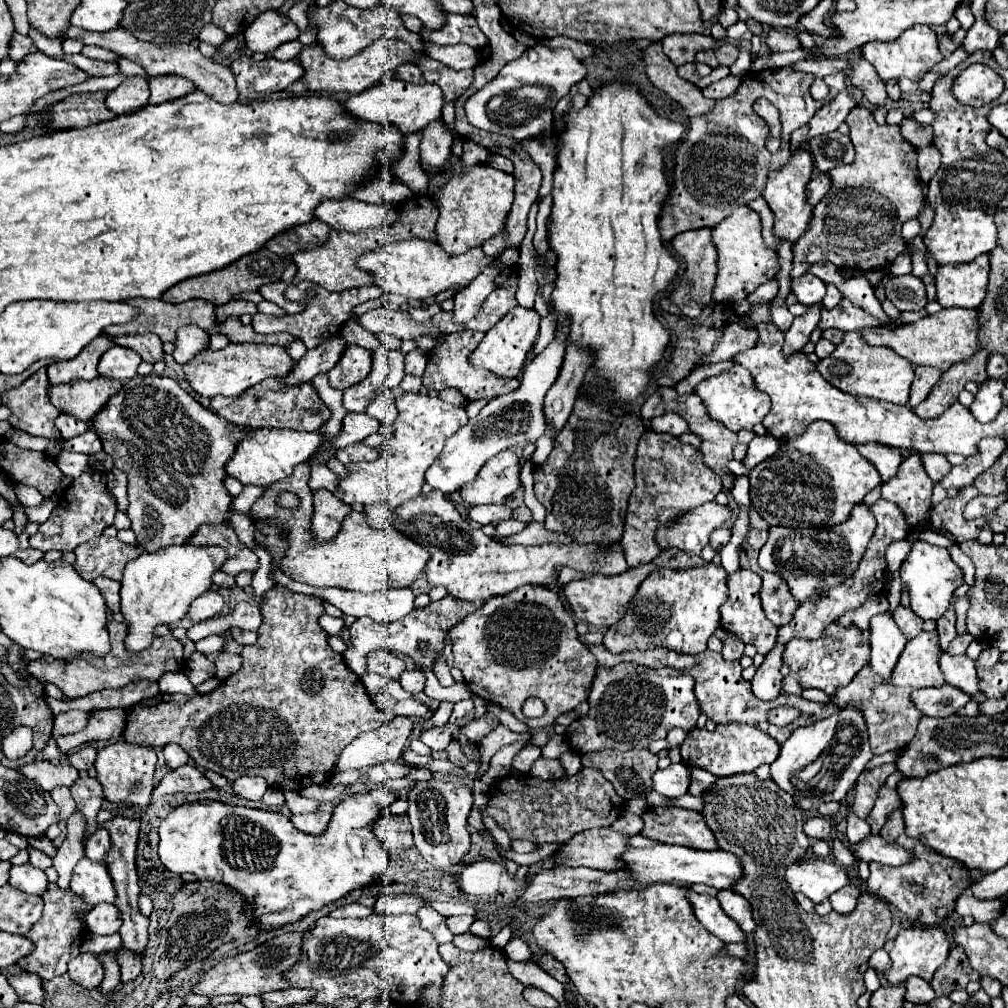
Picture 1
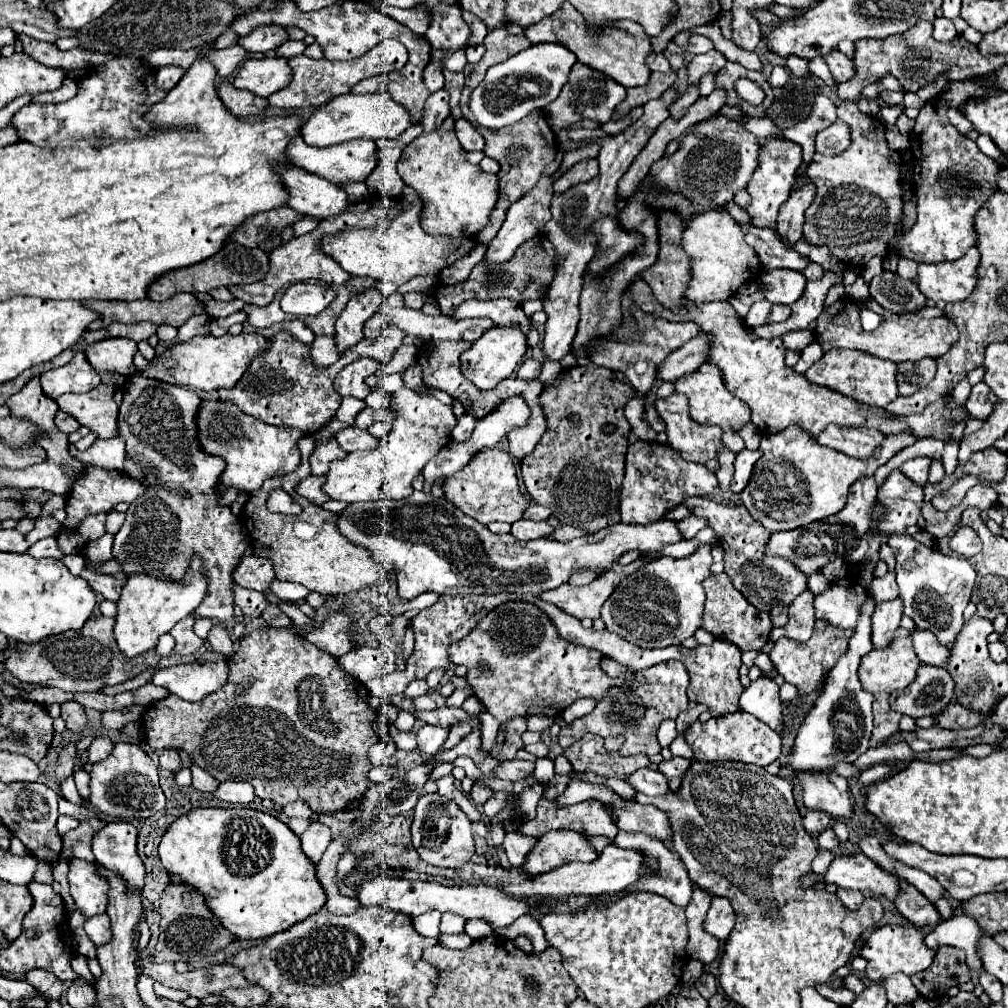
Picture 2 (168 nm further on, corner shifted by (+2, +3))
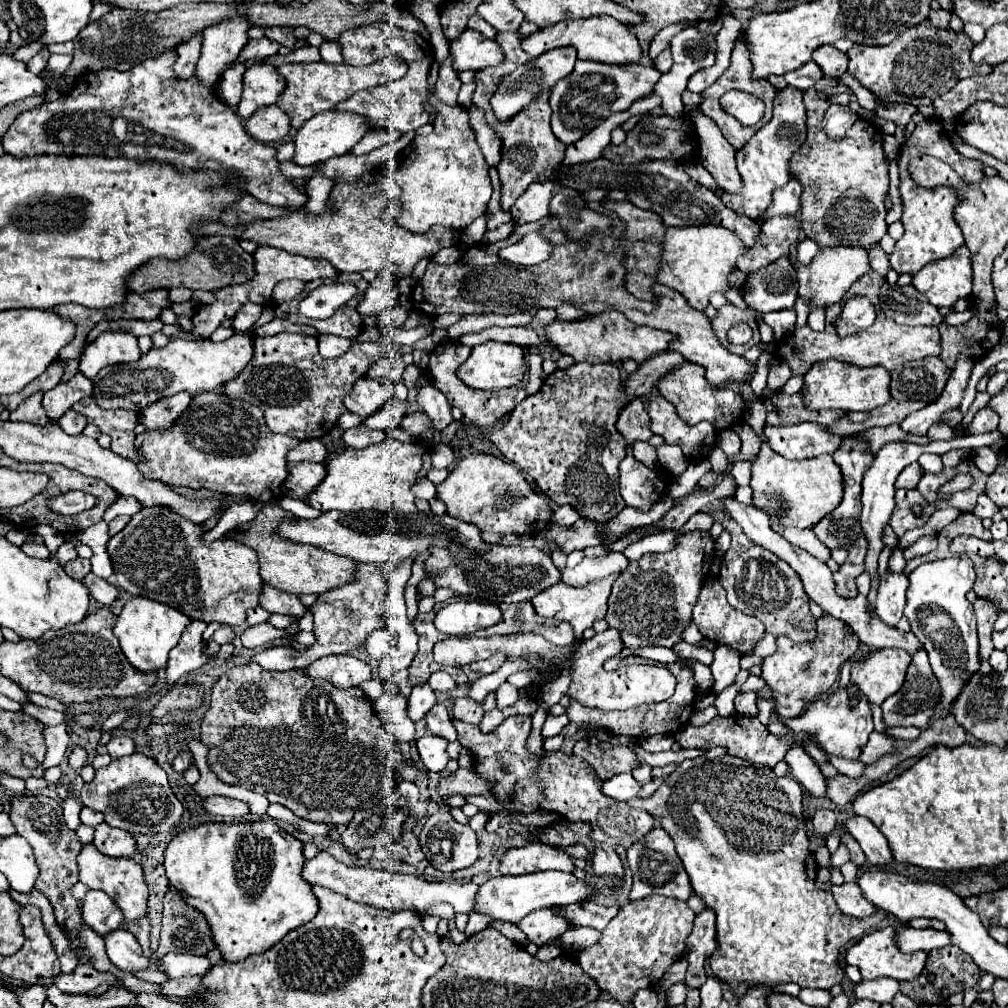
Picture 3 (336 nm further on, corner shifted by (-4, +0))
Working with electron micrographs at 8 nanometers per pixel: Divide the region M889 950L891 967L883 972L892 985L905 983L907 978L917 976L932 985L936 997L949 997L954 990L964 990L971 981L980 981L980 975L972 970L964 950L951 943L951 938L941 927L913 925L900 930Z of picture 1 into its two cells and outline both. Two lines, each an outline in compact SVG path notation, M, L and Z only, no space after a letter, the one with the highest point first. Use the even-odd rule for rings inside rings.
M913 925L911 928L900 930L894 939L895 944L889 950L889 958L891 967L883 972L883 976L887 978L887 982L892 985L900 985L905 983L907 978L917 976L924 980L931 981L933 974L936 974L937 968L945 961L952 948L951 938L944 932L941 927L923 927L921 925Z
M953 944L947 961L937 968L929 984L936 997L949 997L954 990L964 990L971 981L980 981L980 975L972 970L964 950Z

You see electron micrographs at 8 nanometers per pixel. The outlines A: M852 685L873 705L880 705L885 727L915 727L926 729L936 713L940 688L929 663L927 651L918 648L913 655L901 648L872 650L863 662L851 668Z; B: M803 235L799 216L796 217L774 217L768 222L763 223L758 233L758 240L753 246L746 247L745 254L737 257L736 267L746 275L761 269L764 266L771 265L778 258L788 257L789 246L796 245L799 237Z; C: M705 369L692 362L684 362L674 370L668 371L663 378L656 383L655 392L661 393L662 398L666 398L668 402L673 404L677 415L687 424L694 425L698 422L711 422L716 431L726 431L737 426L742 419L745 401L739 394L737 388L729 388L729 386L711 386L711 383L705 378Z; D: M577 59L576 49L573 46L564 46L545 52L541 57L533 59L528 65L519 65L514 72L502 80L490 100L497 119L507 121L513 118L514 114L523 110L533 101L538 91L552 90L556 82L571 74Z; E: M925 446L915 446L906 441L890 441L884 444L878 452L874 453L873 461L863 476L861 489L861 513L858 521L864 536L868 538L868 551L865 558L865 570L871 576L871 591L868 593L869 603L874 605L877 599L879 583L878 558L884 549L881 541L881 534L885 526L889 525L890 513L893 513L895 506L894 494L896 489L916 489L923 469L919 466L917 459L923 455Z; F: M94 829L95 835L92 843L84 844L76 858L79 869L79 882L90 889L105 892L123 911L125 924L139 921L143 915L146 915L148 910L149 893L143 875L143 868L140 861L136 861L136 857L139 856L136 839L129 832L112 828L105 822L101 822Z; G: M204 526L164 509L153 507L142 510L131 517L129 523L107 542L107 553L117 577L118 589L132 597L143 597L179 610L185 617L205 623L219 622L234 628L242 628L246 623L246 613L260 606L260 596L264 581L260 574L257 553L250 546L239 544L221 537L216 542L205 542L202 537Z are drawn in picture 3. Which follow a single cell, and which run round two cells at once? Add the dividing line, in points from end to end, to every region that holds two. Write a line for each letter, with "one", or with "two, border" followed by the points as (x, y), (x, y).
A: two, border (910, 655), (901, 685), (879, 704)
B: one
C: one
D: one
E: two, border (915, 462), (910, 463), (898, 475), (893, 485), (896, 488)
F: two, border (91, 843), (106, 855), (133, 857), (135, 859)
G: one

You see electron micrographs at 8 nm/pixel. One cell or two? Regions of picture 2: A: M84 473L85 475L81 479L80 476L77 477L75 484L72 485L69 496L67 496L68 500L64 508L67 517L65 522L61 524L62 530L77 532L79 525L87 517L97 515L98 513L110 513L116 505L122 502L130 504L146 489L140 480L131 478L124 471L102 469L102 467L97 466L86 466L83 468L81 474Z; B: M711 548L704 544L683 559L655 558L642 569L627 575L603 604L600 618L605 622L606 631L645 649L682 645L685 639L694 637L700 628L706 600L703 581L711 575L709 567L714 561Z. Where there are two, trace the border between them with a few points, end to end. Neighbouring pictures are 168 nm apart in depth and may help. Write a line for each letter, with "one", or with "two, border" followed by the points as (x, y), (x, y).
A: one
B: one

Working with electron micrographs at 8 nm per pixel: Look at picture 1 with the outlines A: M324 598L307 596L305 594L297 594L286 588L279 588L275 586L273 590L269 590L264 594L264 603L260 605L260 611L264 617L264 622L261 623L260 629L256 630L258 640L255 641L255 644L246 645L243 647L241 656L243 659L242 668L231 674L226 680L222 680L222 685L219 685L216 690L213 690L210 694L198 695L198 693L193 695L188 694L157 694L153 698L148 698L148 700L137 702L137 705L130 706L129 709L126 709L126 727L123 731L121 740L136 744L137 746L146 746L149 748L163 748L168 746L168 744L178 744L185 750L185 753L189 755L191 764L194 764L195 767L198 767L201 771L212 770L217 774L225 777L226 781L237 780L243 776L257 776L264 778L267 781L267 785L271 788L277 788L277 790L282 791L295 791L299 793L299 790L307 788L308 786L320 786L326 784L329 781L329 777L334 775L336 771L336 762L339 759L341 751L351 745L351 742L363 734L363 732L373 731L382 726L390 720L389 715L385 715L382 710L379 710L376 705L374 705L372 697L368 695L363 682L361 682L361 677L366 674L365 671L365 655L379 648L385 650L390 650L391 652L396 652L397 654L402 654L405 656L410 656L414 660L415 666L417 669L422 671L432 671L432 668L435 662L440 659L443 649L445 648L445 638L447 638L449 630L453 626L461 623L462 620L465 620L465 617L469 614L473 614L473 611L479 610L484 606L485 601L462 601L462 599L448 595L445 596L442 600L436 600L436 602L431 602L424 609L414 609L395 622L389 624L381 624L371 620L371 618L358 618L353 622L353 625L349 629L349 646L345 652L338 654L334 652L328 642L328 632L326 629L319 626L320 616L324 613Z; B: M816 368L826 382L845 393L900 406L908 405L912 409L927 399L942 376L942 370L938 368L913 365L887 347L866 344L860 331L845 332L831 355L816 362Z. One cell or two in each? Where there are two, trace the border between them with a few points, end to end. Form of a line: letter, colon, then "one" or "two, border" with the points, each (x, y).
A: two, border (342, 654), (344, 663), (360, 677)
B: two, border (914, 365), (912, 367), (913, 379), (910, 383), (908, 404)

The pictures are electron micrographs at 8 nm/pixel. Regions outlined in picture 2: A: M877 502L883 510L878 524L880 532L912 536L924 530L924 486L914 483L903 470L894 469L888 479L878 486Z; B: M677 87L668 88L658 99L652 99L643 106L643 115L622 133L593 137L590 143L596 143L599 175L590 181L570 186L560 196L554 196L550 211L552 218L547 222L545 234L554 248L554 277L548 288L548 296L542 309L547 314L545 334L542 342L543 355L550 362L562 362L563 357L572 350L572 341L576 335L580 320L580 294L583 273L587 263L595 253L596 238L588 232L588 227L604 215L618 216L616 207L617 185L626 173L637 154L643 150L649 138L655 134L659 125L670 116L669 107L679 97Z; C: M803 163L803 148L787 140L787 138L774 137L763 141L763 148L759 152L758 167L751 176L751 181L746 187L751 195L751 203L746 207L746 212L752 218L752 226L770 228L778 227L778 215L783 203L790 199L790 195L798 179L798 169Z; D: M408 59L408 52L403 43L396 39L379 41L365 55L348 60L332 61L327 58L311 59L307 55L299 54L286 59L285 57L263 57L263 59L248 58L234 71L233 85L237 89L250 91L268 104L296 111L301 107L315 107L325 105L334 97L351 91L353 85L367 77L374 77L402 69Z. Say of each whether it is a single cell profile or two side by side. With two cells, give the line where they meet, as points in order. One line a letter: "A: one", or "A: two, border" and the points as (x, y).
A: one
B: one
C: one
D: two, border (288, 59), (287, 63), (292, 71), (290, 81), (281, 90), (273, 92), (266, 98)

